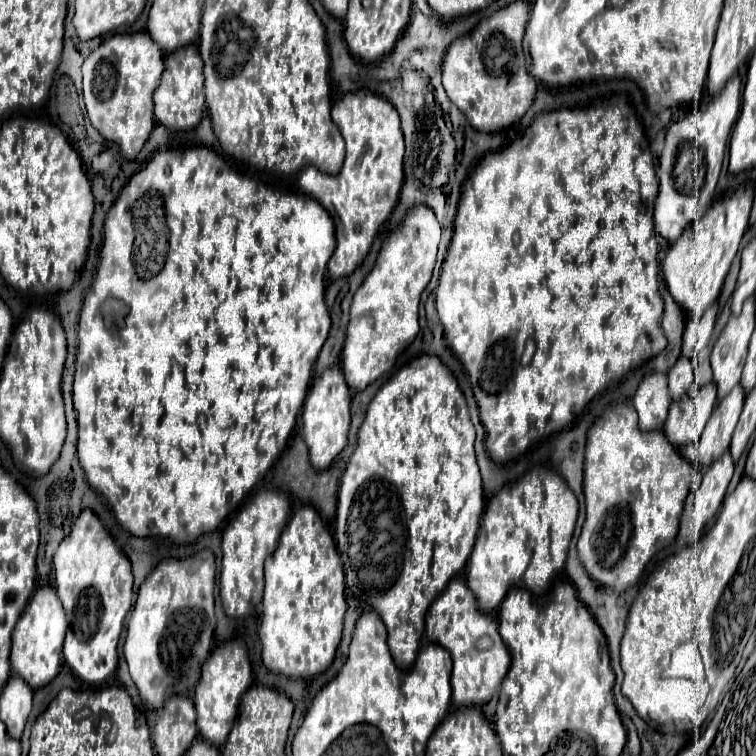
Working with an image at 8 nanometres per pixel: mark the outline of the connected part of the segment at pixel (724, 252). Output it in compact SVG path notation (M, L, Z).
M743 186L727 198L715 200L707 214L693 226L689 226L683 236L673 242L667 250L663 262L663 276L669 294L685 310L689 318L701 318L705 310L717 300L725 276L729 274L731 262L737 256L739 242L749 224L749 210L753 204L753 188Z

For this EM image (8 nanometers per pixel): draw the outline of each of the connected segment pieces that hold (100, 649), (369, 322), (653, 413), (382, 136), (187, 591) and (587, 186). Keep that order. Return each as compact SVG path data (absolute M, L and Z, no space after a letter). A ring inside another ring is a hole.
M83 510L53 558L53 586L67 614L63 656L75 676L101 684L117 668L117 644L133 600L131 562L91 510Z
M415 206L403 224L393 230L381 248L375 268L355 292L347 336L339 356L345 382L351 390L365 390L383 372L391 370L397 356L419 332L419 300L431 280L441 228L431 208Z
M653 372L645 376L633 396L633 408L637 412L641 430L663 430L669 406L671 398L667 388L667 374Z
M365 90L345 94L333 104L331 114L347 146L341 174L329 176L307 166L299 176L299 184L303 192L321 202L335 220L337 248L327 270L329 276L337 280L353 274L363 264L381 226L389 220L399 202L403 186L403 132L397 110L385 98Z
M209 550L198 552L187 560L168 558L163 560L141 584L137 604L127 622L125 638L125 660L129 666L131 680L135 682L141 700L159 710L171 696L191 694L197 678L201 676L201 666L213 648L215 630L215 556Z
M614 95L603 101L607 104L595 104L591 108L556 109L539 114L535 122L511 146L501 152L487 154L473 168L461 190L455 234L449 246L449 254L443 262L435 298L445 340L469 374L469 382L479 404L479 416L487 430L485 446L495 464L511 462L521 456L531 444L565 430L599 392L607 390L611 384L619 384L627 372L657 356L667 346L665 334L661 332L663 300L658 282L660 261L657 258L657 236L653 228L653 198L657 196L659 188L653 170L653 154L645 152L647 138L633 108L627 104L628 97ZM529 338L535 340L535 354L527 366L521 366L521 354Z

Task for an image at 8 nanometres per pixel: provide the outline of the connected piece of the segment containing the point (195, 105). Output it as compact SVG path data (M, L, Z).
M185 46L177 54L165 58L163 78L153 92L155 120L167 130L193 130L205 112L205 92L203 92L203 60L195 46Z

